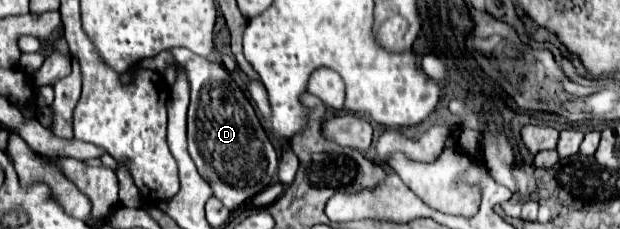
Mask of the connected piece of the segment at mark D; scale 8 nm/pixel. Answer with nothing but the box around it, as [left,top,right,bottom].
[163,48,278,210]

